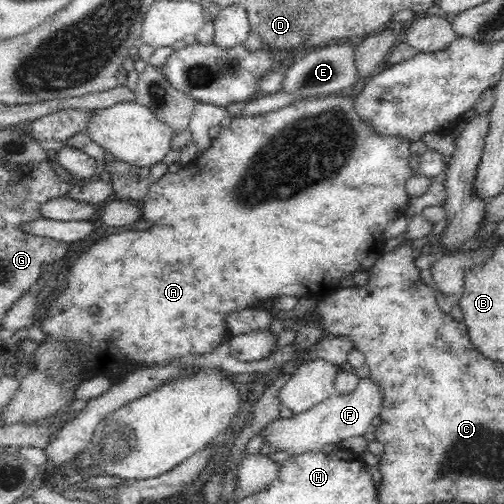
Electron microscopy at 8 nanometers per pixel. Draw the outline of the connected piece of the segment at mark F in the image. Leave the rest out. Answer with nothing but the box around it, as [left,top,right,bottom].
[258,377,382,458]

